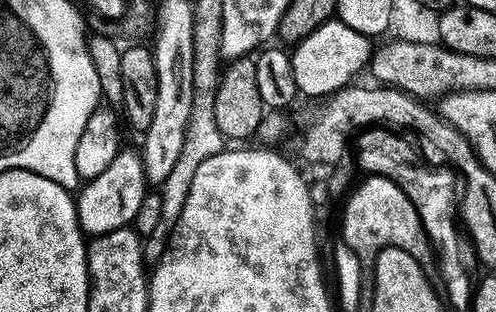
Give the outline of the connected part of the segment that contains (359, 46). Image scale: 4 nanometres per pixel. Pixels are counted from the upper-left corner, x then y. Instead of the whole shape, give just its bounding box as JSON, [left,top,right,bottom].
[292,20,371,99]

